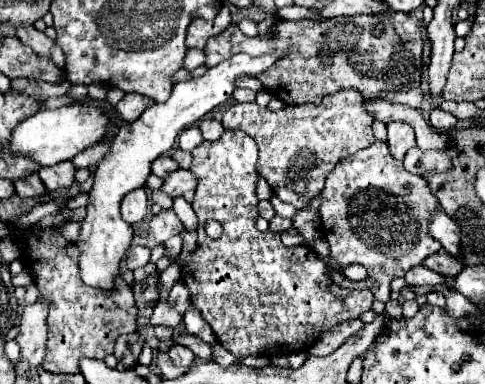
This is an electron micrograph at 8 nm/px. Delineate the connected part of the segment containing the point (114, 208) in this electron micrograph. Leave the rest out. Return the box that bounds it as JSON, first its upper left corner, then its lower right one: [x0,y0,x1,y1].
[78,49,288,289]

